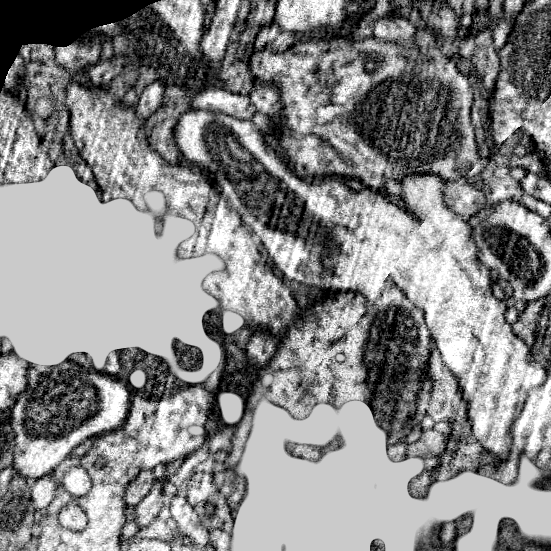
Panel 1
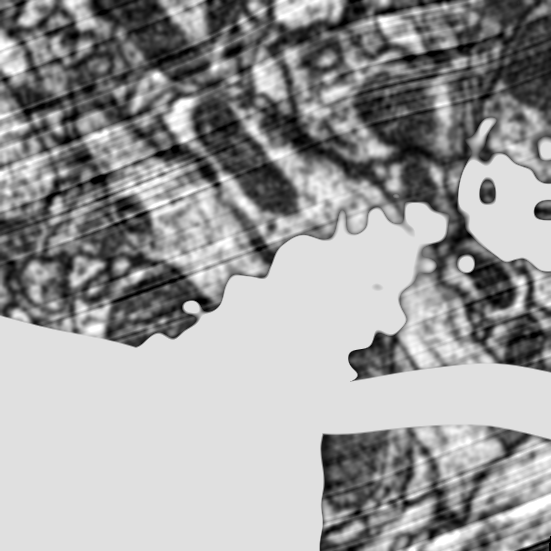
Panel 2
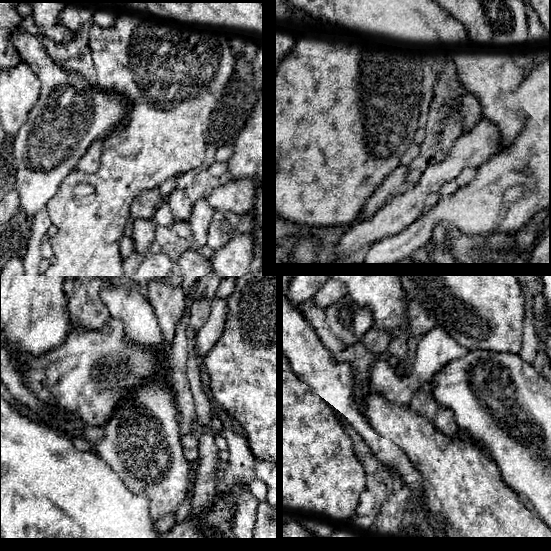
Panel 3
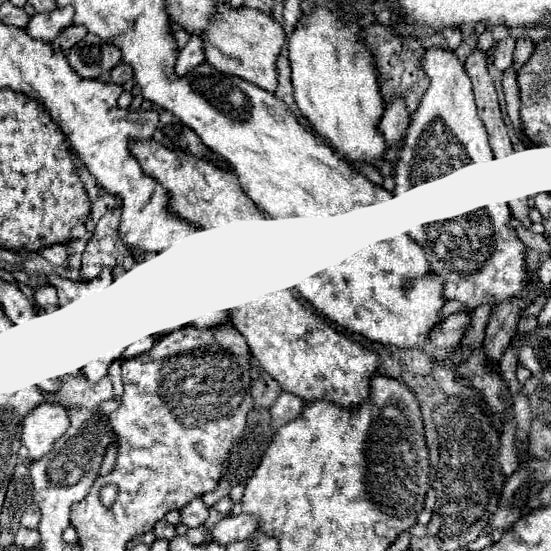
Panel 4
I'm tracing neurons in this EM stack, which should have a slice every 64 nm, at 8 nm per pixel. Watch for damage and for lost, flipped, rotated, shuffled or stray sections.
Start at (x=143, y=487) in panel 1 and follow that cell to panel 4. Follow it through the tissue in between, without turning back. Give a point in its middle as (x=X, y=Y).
(x=163, y=529)

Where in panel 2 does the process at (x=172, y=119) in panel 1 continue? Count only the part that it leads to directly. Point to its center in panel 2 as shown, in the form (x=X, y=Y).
(x=147, y=122)

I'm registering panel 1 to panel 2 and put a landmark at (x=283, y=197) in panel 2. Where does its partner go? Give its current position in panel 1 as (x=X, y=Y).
(x=288, y=214)

